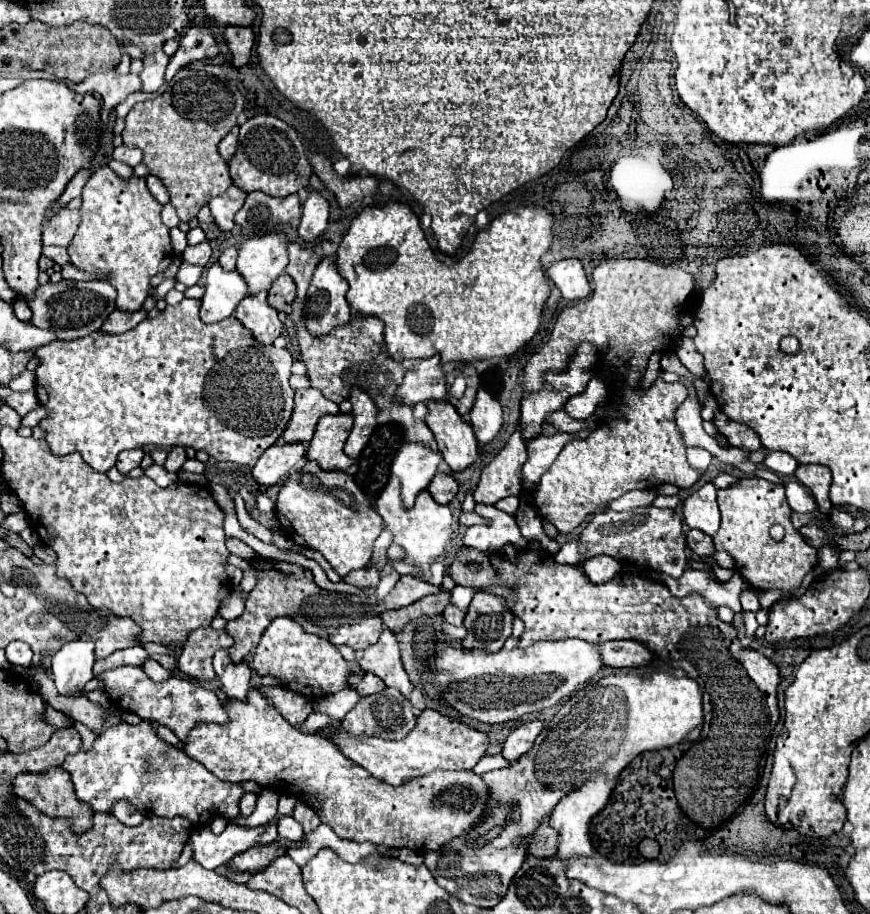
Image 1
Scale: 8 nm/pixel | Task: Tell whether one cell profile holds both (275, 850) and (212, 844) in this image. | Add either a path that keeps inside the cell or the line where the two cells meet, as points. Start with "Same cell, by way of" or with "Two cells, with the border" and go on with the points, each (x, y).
Two cells, with the border (229, 864), (233, 857), (248, 851), (251, 847), (270, 845), (277, 842)

